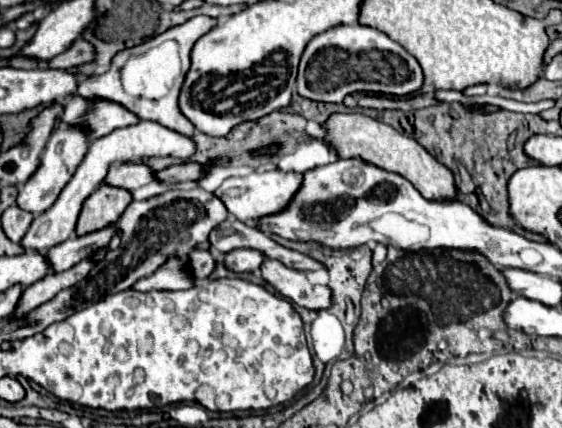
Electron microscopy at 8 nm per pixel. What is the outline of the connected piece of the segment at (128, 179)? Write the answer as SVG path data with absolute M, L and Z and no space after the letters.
M114 163L114 167L110 167L110 175L106 177L106 183L114 187L126 187L128 191L152 181L156 181L156 173L144 163Z

